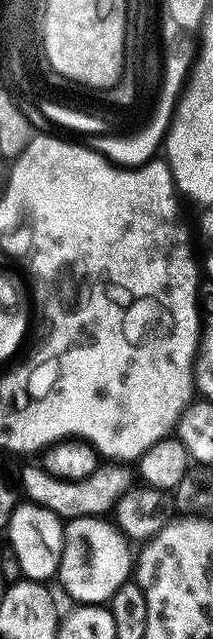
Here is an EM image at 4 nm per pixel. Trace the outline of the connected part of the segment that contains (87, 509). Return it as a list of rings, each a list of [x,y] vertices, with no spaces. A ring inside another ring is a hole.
[[[102,464],[90,476],[82,480],[67,482],[58,476],[50,476],[43,465],[24,466],[18,474],[18,490],[27,501],[38,504],[42,508],[50,508],[62,520],[70,518],[98,518],[107,515],[116,502],[134,486],[134,474],[124,464]]]

